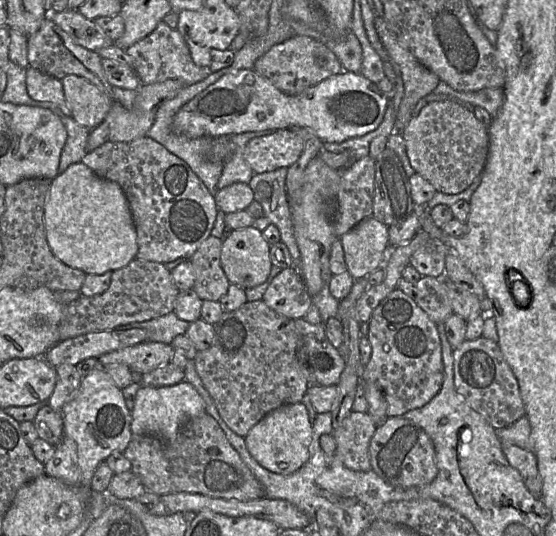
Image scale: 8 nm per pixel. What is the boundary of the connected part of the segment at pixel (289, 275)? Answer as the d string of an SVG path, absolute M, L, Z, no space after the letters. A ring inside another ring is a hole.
M295 265L282 269L273 278L262 301L275 312L293 320L304 318L314 305Z

